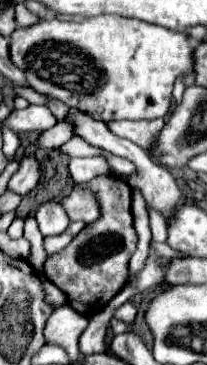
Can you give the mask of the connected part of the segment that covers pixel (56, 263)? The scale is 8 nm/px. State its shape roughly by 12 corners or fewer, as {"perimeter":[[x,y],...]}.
{"perimeter":[[128,183],[90,187],[102,217],[44,263],[84,317],[128,283],[138,235]]}

